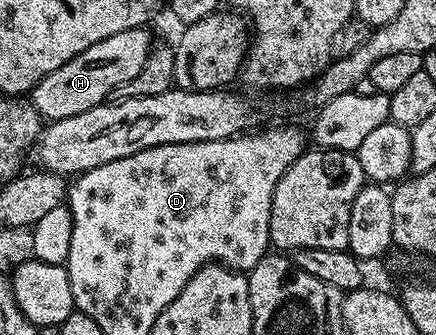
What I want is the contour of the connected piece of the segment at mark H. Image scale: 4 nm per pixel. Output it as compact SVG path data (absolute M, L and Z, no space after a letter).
M146 26L125 29L125 33L116 33L113 37L105 37L105 41L97 41L97 45L89 45L85 53L73 57L73 61L65 61L61 69L53 69L53 73L44 77L29 92L29 102L47 121L77 117L77 113L85 113L85 109L108 102L117 88L133 81L133 77L145 69L145 61L153 46L147 30Z

